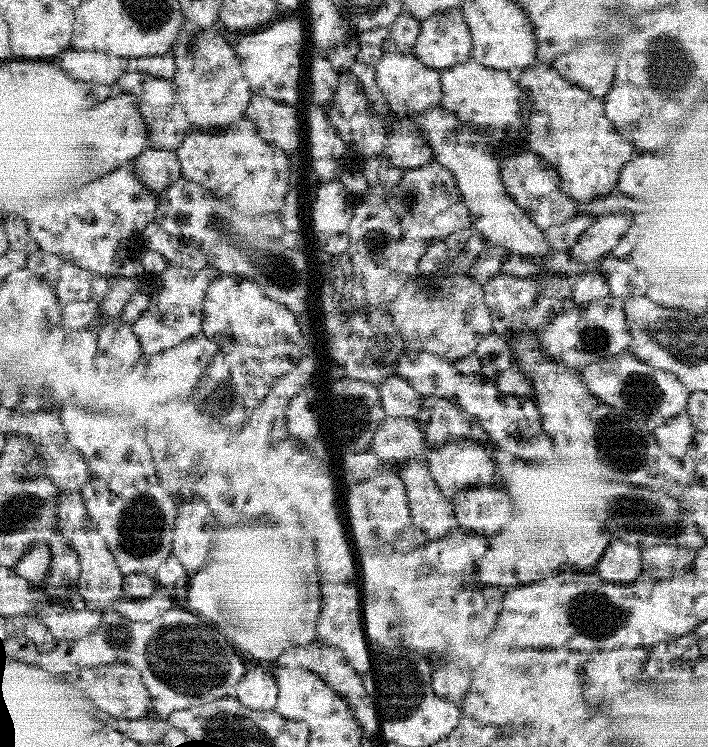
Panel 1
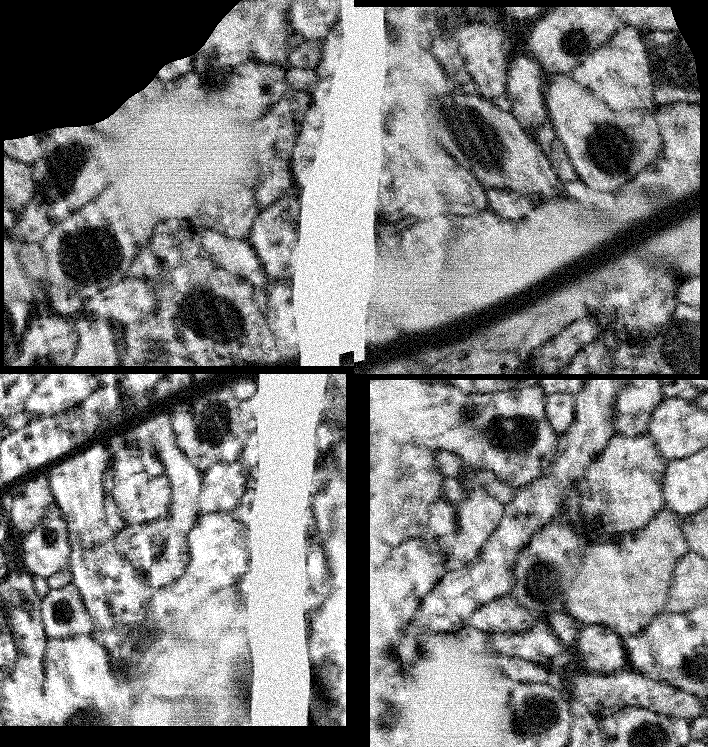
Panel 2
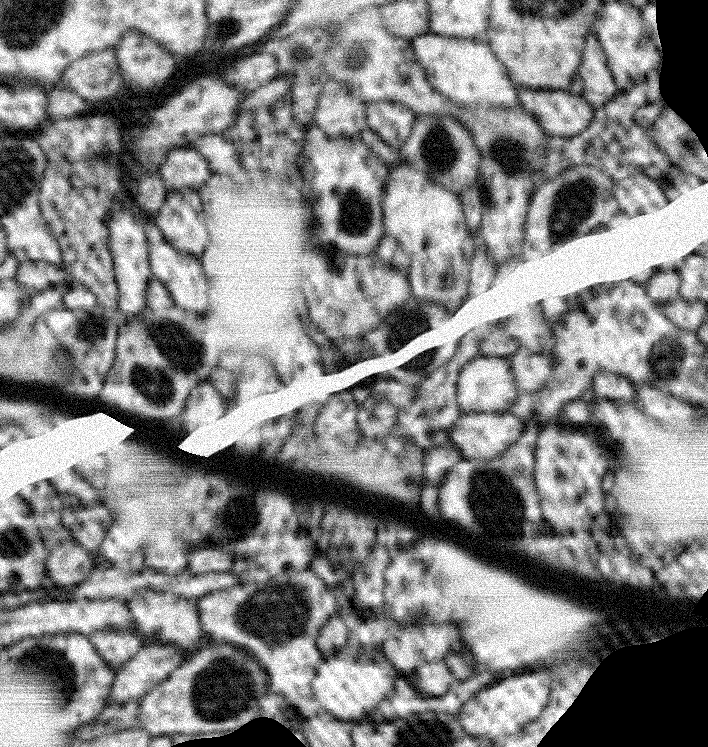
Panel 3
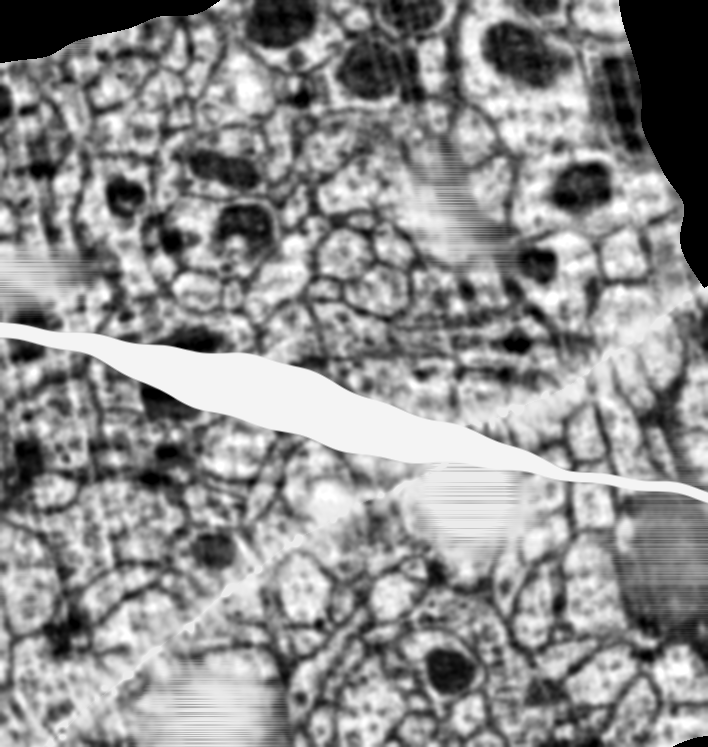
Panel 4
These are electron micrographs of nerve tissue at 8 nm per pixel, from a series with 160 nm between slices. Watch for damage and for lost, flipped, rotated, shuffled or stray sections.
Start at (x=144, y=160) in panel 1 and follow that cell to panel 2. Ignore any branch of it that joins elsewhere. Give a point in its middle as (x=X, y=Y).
(x=457, y=190)

